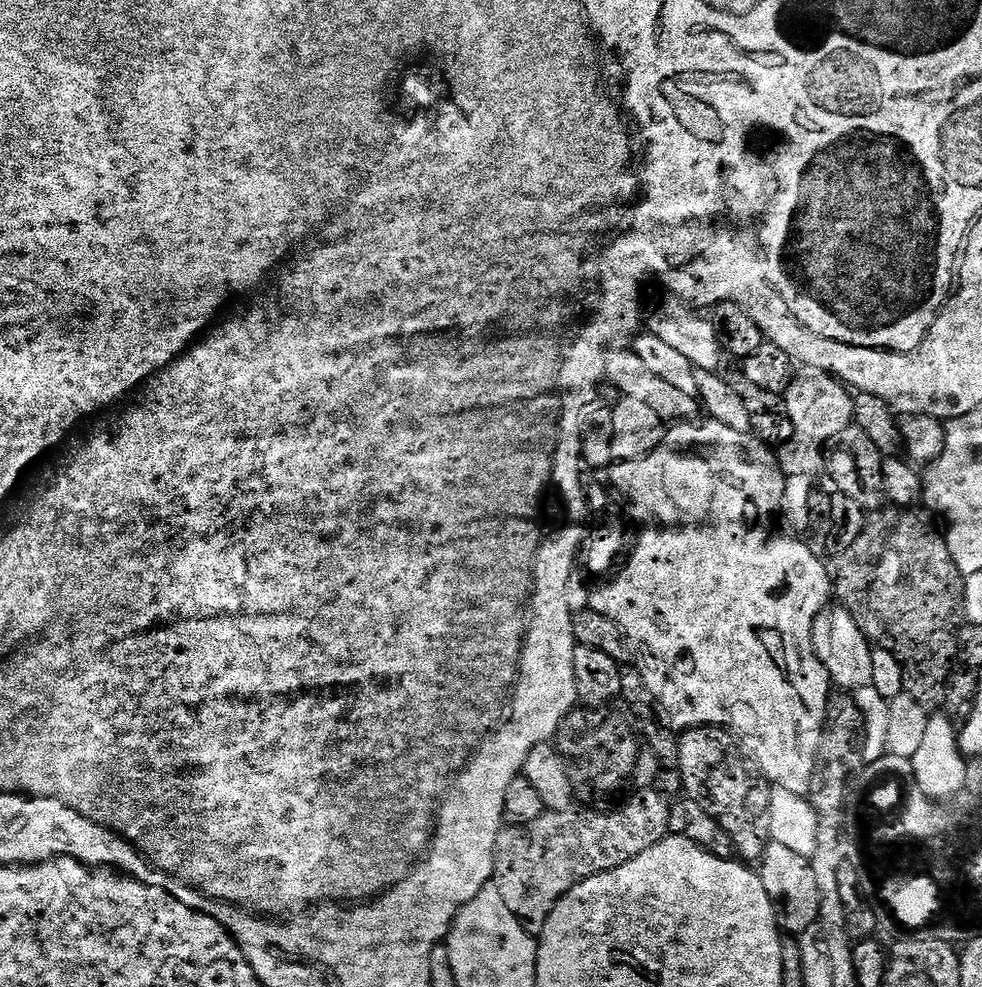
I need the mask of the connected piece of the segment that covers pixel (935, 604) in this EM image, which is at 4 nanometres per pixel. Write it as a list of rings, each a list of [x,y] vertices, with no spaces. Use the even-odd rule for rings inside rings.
[[[885,507],[865,523],[862,534],[858,534],[850,550],[831,557],[830,575],[832,591],[839,607],[852,615],[868,643],[882,650],[890,650],[890,654],[898,658],[898,666],[902,666],[904,675],[905,693],[913,696],[924,709],[943,709],[944,688],[957,663],[960,629],[966,623],[966,578],[950,554],[945,533],[941,529],[939,532],[920,510]]]

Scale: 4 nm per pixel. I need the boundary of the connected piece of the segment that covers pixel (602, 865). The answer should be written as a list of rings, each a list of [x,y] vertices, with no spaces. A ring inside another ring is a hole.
[[[637,791],[629,795],[625,804],[620,804],[609,812],[595,812],[592,808],[573,806],[561,812],[545,811],[542,818],[529,824],[505,827],[496,843],[494,887],[498,894],[502,894],[510,914],[514,914],[514,918],[525,925],[529,932],[539,934],[543,932],[544,924],[550,918],[556,903],[570,890],[574,890],[574,886],[638,858],[642,850],[650,850],[650,846],[666,839],[670,835],[668,823],[672,804],[661,792]]]

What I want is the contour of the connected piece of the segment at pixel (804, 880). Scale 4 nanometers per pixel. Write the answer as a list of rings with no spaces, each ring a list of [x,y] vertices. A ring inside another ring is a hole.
[[[770,842],[764,851],[764,857],[758,861],[758,875],[770,902],[776,911],[776,922],[788,934],[799,934],[814,926],[820,919],[820,895],[818,881],[814,878],[814,866],[811,859],[787,846]]]

